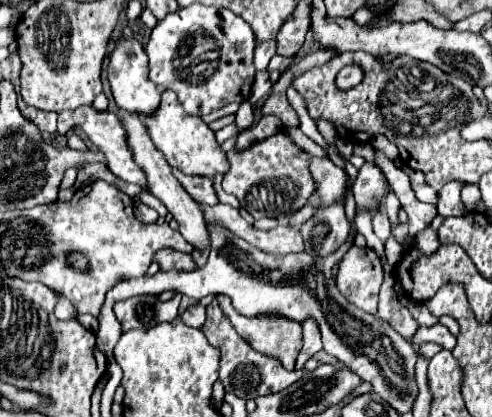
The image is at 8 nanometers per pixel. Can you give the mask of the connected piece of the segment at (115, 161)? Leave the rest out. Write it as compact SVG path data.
M82 106L80 110L68 110L68 112L60 112L58 114L58 134L68 134L68 130L82 130L88 140L106 154L108 158L108 168L112 170L114 176L118 176L120 180L124 182L132 182L132 184L138 184L140 188L148 190L148 180L146 180L146 174L140 166L136 166L134 158L132 158L132 152L130 152L130 146L128 146L128 134L126 134L126 128L124 124L120 122L120 118L116 114L110 114L110 112L96 112L92 106Z

